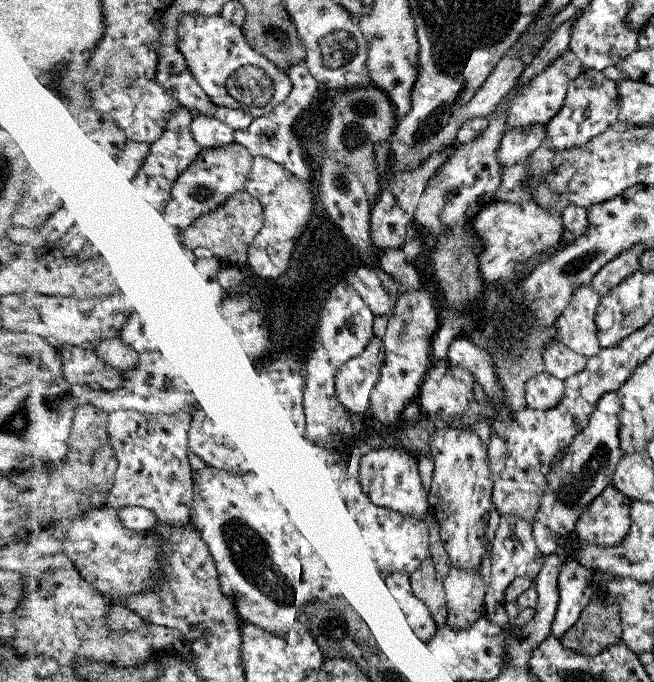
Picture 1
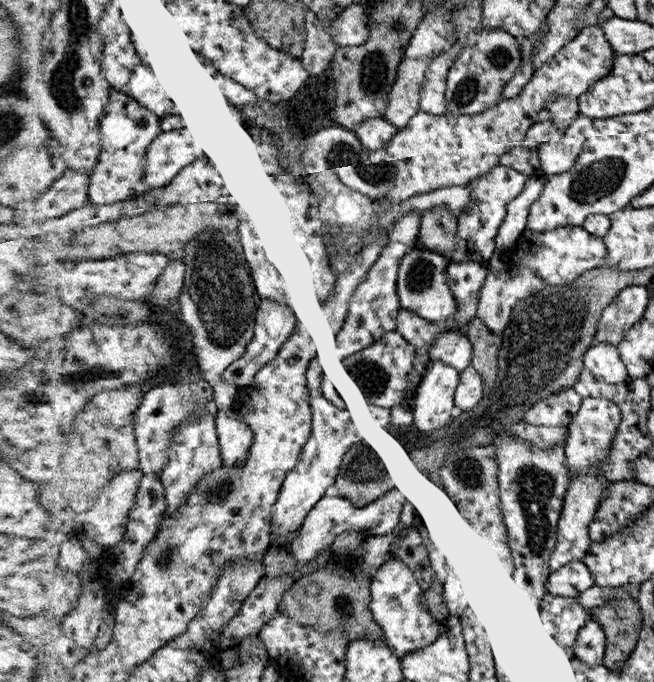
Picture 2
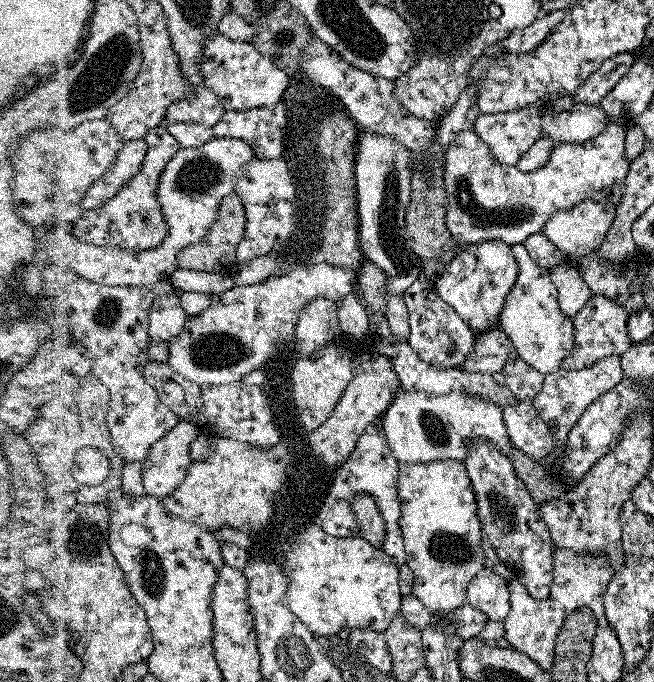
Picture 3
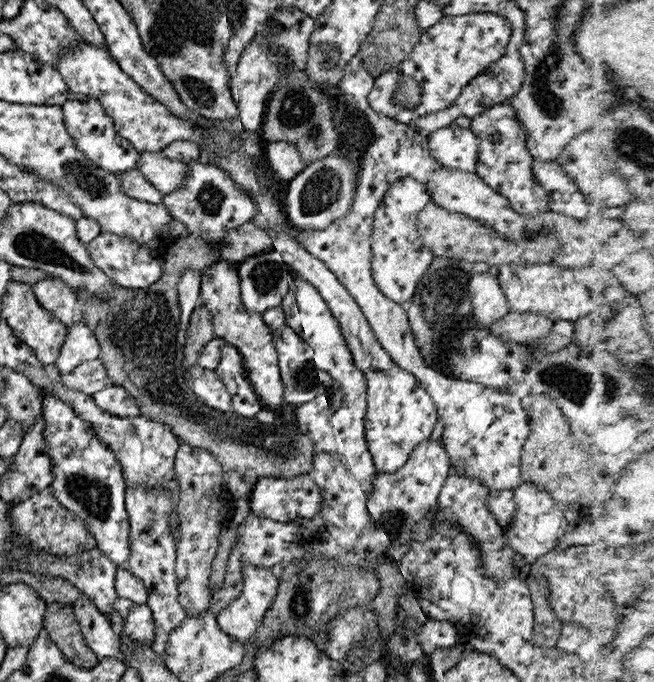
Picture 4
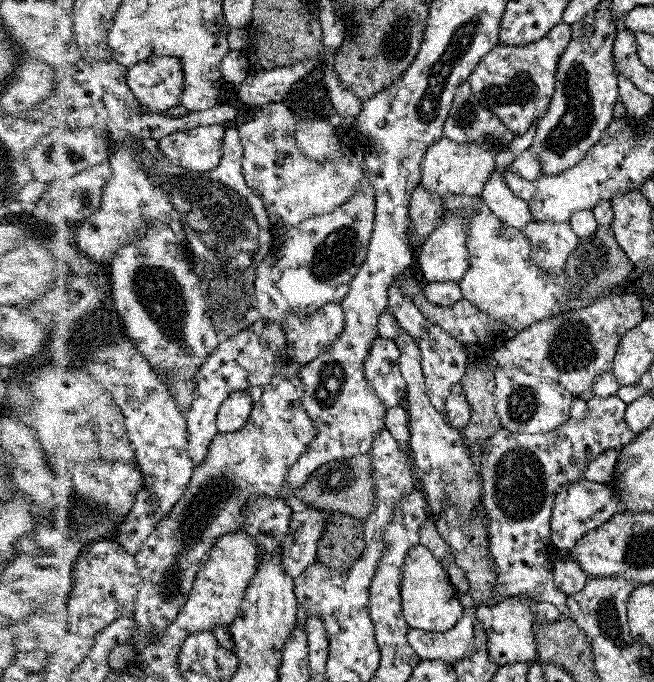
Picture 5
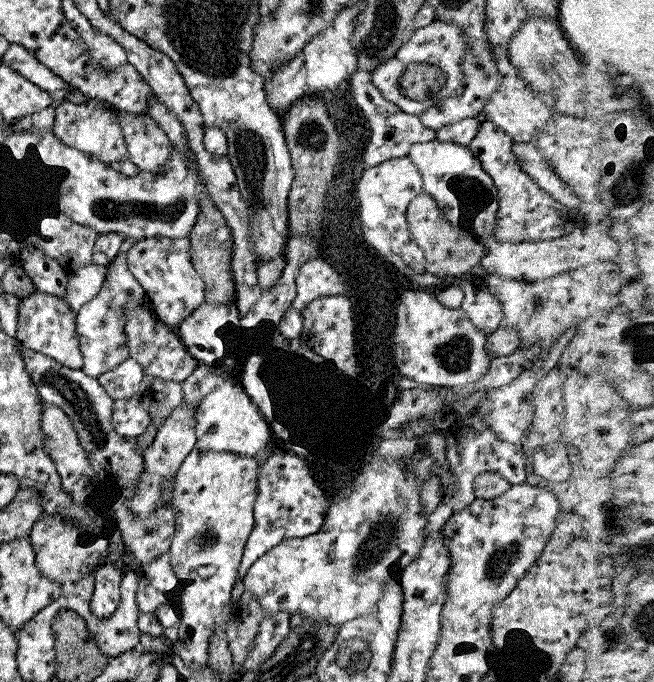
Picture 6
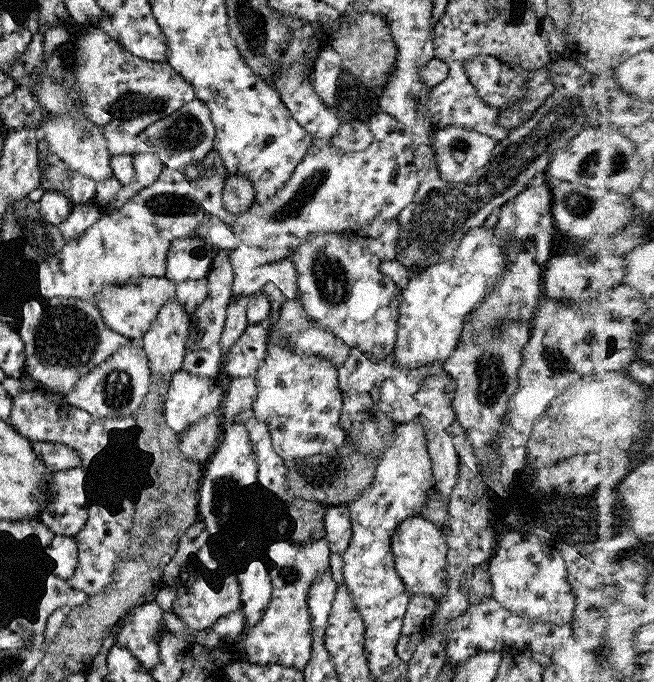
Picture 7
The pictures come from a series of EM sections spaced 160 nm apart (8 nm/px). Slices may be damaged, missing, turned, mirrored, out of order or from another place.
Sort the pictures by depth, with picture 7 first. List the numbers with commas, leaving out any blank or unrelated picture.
7, 5, 2, 4, 1, 6, 3

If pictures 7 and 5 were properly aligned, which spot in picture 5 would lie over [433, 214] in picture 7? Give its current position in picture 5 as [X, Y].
[231, 205]

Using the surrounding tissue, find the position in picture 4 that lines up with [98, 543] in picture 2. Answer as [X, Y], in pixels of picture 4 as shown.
[552, 545]

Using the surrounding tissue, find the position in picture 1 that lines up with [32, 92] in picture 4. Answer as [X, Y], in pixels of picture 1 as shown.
[644, 75]

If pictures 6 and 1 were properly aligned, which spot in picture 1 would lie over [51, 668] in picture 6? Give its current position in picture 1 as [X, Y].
[618, 647]

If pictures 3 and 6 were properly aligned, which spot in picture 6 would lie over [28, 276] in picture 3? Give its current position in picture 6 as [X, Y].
[625, 276]

